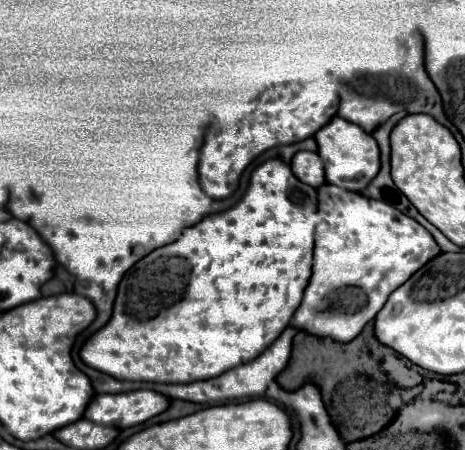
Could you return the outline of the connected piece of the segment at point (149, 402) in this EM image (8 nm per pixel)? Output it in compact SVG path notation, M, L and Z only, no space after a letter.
M151 390L125 394L95 394L87 404L83 418L95 424L129 428L157 416L167 408L167 404L169 398Z

